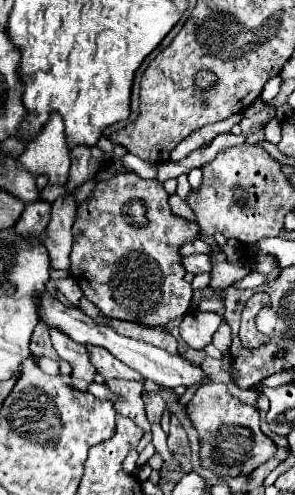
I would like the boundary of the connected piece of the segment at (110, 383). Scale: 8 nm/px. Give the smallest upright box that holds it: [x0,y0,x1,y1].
[104,379,150,433]

